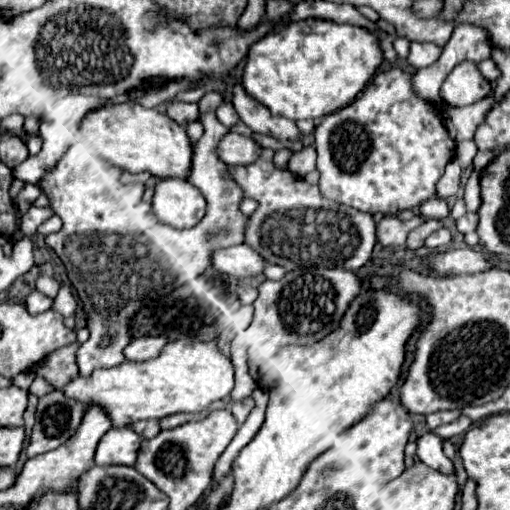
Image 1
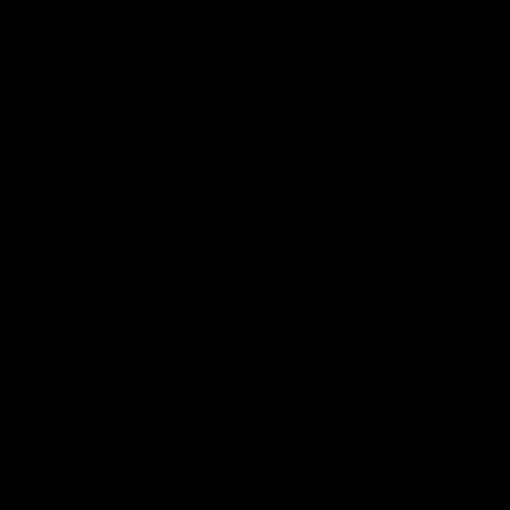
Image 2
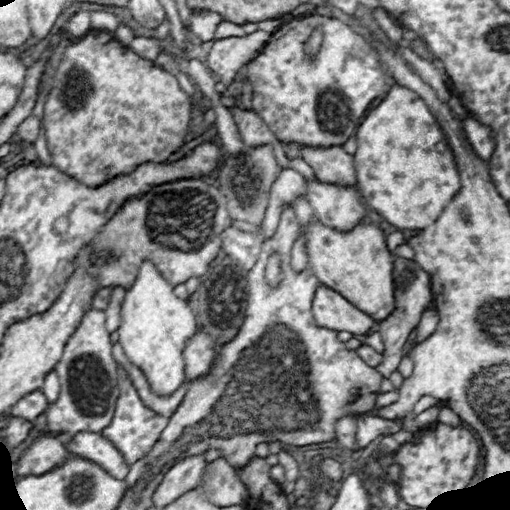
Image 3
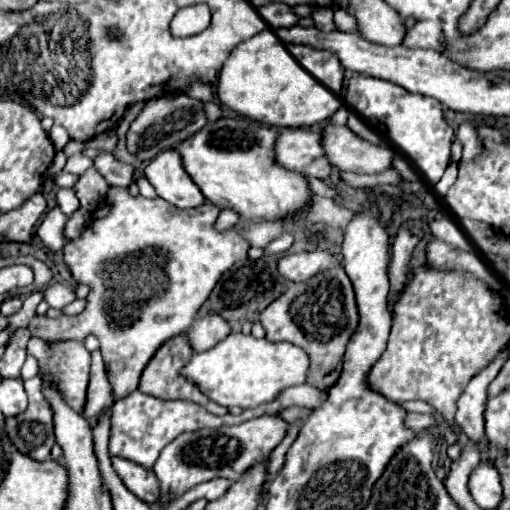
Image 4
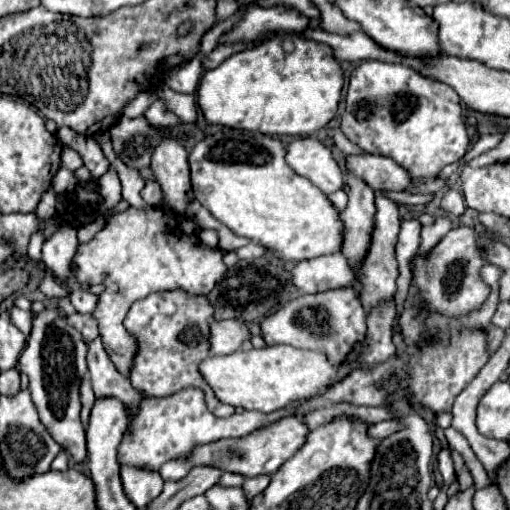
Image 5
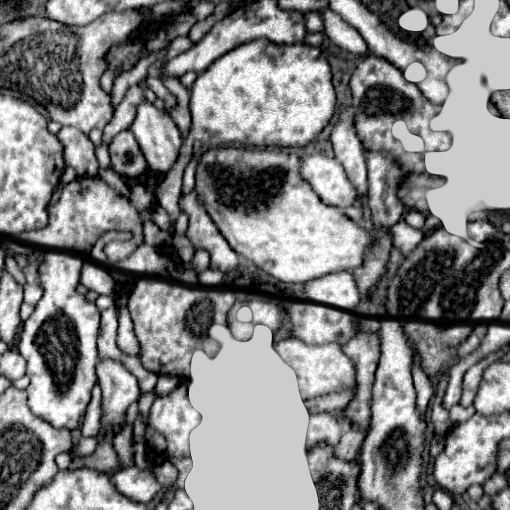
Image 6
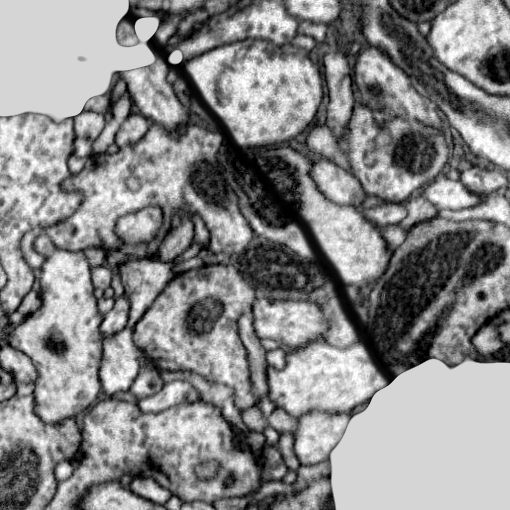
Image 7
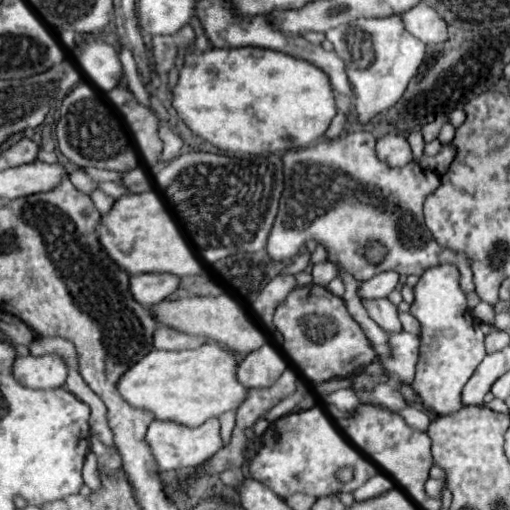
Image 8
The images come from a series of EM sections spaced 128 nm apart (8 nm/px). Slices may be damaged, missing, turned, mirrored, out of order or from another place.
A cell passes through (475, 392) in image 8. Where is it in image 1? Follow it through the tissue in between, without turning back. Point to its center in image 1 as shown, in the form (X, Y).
(4, 447)

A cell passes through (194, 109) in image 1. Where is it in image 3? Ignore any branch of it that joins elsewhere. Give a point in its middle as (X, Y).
(412, 290)

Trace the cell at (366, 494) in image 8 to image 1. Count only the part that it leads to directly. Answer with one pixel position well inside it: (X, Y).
(120, 447)

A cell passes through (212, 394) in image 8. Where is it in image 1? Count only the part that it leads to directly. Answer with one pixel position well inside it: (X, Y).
(189, 376)

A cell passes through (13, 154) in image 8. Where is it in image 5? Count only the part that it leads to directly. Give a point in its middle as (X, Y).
(453, 204)

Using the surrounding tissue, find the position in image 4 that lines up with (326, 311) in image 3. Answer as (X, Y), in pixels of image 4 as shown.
(183, 202)

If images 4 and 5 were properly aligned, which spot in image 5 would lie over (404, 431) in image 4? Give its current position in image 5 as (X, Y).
(399, 436)

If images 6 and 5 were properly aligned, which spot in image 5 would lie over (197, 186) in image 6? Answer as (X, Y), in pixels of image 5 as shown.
(199, 176)

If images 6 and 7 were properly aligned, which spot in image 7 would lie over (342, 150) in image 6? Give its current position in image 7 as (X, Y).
(334, 147)

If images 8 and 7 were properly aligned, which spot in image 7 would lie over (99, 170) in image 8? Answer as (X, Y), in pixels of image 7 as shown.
(412, 189)

